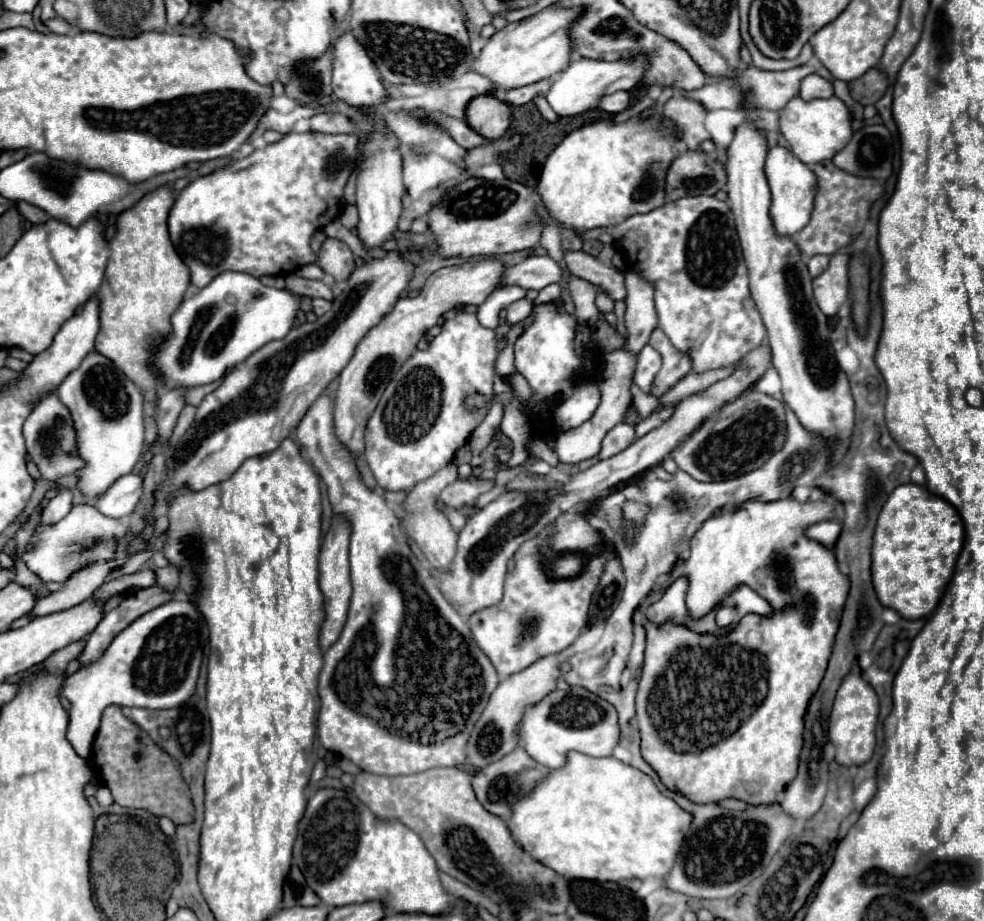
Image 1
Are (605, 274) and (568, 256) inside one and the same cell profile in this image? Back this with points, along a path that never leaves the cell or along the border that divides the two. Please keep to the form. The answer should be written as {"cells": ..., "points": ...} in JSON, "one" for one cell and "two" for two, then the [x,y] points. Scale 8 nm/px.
{"cells":"one","points":[[587,264]]}

